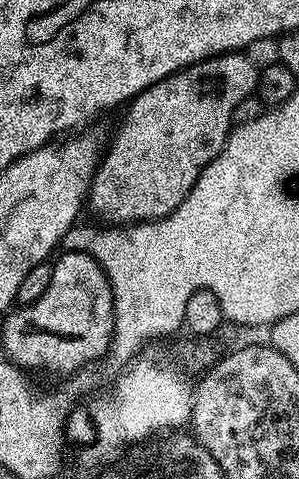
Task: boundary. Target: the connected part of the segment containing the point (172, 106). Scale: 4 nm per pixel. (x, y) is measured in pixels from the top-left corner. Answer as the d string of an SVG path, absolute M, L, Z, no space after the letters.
M243 51L223 52L221 56L211 56L208 60L191 64L188 68L182 69L181 72L175 72L158 82L154 82L154 86L142 90L135 98L127 101L126 107L123 109L123 111L125 110L124 117L121 118L120 125L117 126L116 133L112 136L112 141L106 144L106 147L103 149L100 163L96 165L96 172L92 175L92 185L88 188L88 197L86 199L87 211L92 211L100 219L97 221L103 222L108 226L139 224L142 220L158 220L161 216L168 216L172 213L186 198L186 194L190 194L194 182L198 182L198 178L205 166L218 155L224 143L227 142L228 134L234 127L232 122L234 109L238 107L238 102L242 102L246 97L255 93L257 75L258 64L255 64L248 57L248 54L245 54Z

